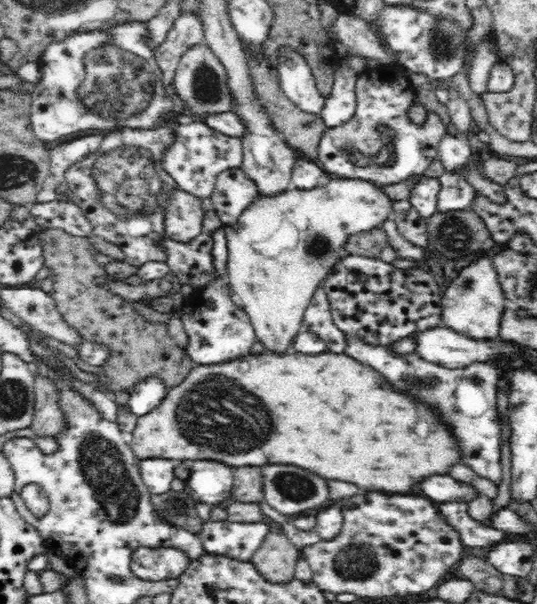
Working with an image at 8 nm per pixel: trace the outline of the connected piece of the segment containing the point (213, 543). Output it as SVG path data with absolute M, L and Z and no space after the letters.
M208 521L203 522L203 529L197 535L207 553L250 562L272 525L262 522Z

